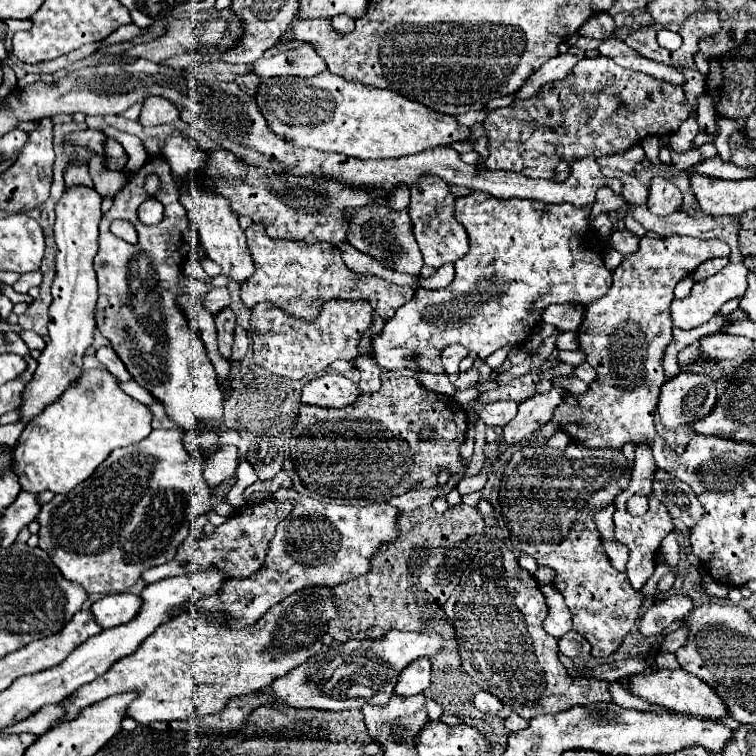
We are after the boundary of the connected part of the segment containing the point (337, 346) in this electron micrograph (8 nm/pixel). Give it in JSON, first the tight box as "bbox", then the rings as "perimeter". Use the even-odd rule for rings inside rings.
{"bbox":[250,299,374,379],"perimeter":[[[332,299],[322,305],[320,317],[314,323],[294,319],[272,303],[258,303],[258,307],[252,309],[250,319],[254,363],[288,379],[318,375],[336,359],[352,361],[358,355],[358,343],[362,335],[372,327],[372,323],[374,309],[366,301]]]}

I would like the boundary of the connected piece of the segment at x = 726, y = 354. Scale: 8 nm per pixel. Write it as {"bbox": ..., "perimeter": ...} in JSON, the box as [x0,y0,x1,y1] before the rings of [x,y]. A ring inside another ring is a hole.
{"bbox":[700,333,754,359],"perimeter":[[[714,333],[700,339],[700,349],[706,357],[714,359],[732,359],[738,355],[744,355],[752,349],[754,341],[748,337],[738,335],[726,335],[726,333]]]}

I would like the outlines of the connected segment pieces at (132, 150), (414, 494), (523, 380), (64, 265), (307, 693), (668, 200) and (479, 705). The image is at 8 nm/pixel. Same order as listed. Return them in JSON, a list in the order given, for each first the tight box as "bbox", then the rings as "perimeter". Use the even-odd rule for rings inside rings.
[{"bbox":[104,126,148,180],"perimeter":[[[107,126],[104,132],[110,138],[119,142],[128,154],[129,160],[125,166],[124,170],[126,172],[124,172],[124,174],[127,180],[130,179],[130,177],[132,177],[136,171],[140,170],[148,158],[148,153],[146,152],[142,141],[136,136],[127,134],[125,132],[120,132],[110,126]]]},{"bbox":[388,473,462,513],"perimeter":[[[462,473],[456,475],[456,477],[450,477],[444,487],[432,487],[432,489],[422,489],[422,491],[414,491],[414,489],[412,489],[412,491],[408,491],[408,493],[404,493],[404,495],[398,495],[398,497],[394,497],[392,501],[388,501],[388,505],[396,507],[398,513],[406,513],[406,511],[414,511],[416,507],[430,505],[434,497],[446,495],[450,489],[454,489],[454,487],[458,485],[460,477],[462,477]]]},{"bbox":[478,369,540,405],"perimeter":[[[532,369],[528,375],[512,379],[506,385],[498,385],[492,391],[484,391],[478,397],[478,403],[482,403],[482,405],[496,403],[496,401],[516,401],[516,403],[522,403],[522,401],[526,401],[526,399],[536,395],[536,383],[540,381],[538,375],[540,375],[540,371]]]},{"bbox":[20,185,102,423],"perimeter":[[[72,185],[66,187],[64,195],[56,203],[56,223],[54,223],[54,239],[58,245],[56,253],[56,277],[52,283],[52,305],[50,305],[50,343],[44,347],[38,359],[38,369],[30,383],[26,383],[26,391],[20,395],[20,421],[30,423],[36,415],[40,415],[46,407],[54,405],[62,393],[78,379],[82,371],[84,351],[92,345],[94,333],[94,305],[98,299],[96,293],[96,273],[92,261],[98,251],[98,223],[102,217],[100,211],[102,195],[94,187]]]},{"bbox":[270,631,444,711],"perimeter":[[[388,631],[380,639],[364,639],[364,641],[348,641],[348,643],[334,641],[332,645],[328,645],[328,657],[326,651],[320,651],[318,655],[312,655],[308,663],[302,663],[302,667],[288,671],[280,679],[274,679],[274,683],[270,685],[270,695],[274,695],[276,701],[286,703],[290,707],[312,707],[312,709],[330,709],[330,711],[360,709],[366,703],[384,705],[394,693],[394,685],[402,669],[408,667],[418,657],[434,657],[436,651],[442,647],[444,641],[440,635],[426,635],[426,633],[412,633],[412,631]]]},{"bbox":[646,175,682,215],"perimeter":[[[654,175],[646,203],[654,215],[670,215],[682,205],[682,193],[668,177]]]},{"bbox":[474,691,502,715],"perimeter":[[[478,691],[478,693],[476,693],[474,705],[476,705],[476,709],[482,711],[482,713],[492,713],[492,715],[496,715],[496,713],[502,711],[502,703],[500,703],[494,695],[490,695],[490,693],[486,693],[486,691]]]}]

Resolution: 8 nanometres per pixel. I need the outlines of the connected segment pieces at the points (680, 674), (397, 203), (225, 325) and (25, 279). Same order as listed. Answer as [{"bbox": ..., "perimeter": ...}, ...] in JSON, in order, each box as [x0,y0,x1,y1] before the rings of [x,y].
[{"bbox":[628,669,726,719],"perimeter":[[[658,669],[658,671],[650,671],[650,673],[638,673],[628,677],[628,687],[630,693],[636,697],[646,699],[648,703],[656,703],[662,705],[674,713],[684,713],[690,717],[710,717],[710,719],[718,719],[718,717],[726,717],[726,705],[720,701],[720,697],[714,693],[714,689],[710,689],[702,679],[698,679],[696,675],[690,675],[684,669]]]},{"bbox":[388,185,408,211],"perimeter":[[[400,185],[398,189],[394,189],[394,193],[390,195],[388,201],[390,201],[390,207],[396,209],[396,211],[408,207],[408,187],[406,185]]]},{"bbox":[214,307,236,359],"perimeter":[[[226,307],[214,319],[216,319],[216,329],[218,329],[218,349],[224,355],[224,359],[228,359],[230,349],[232,349],[232,335],[234,335],[234,327],[236,327],[236,315],[230,307]]]},{"bbox":[14,271,42,293],"perimeter":[[[34,271],[34,273],[26,273],[22,275],[16,283],[14,283],[14,291],[18,293],[28,293],[30,287],[38,287],[42,281],[42,273],[40,271]]]}]

